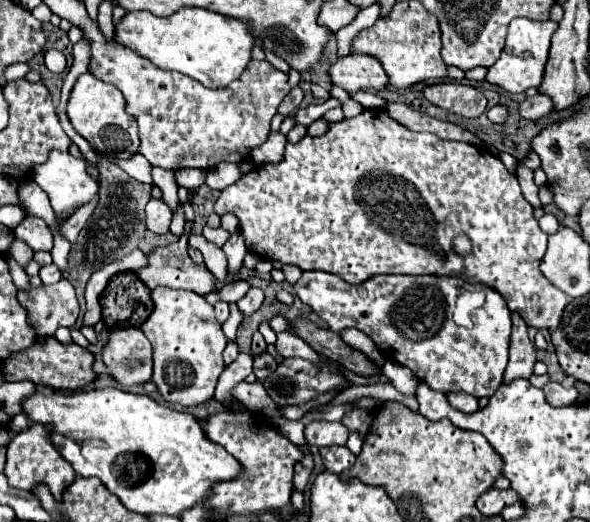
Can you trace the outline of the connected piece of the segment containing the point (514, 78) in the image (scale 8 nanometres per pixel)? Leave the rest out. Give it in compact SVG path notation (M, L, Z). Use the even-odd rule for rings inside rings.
M525 17L511 21L503 53L501 53L499 61L495 61L495 65L491 65L491 69L487 73L487 81L493 85L499 85L511 93L525 93L529 87L539 87L539 81L543 81L551 35L555 29L557 29L555 21L533 21L533 19L525 19Z

